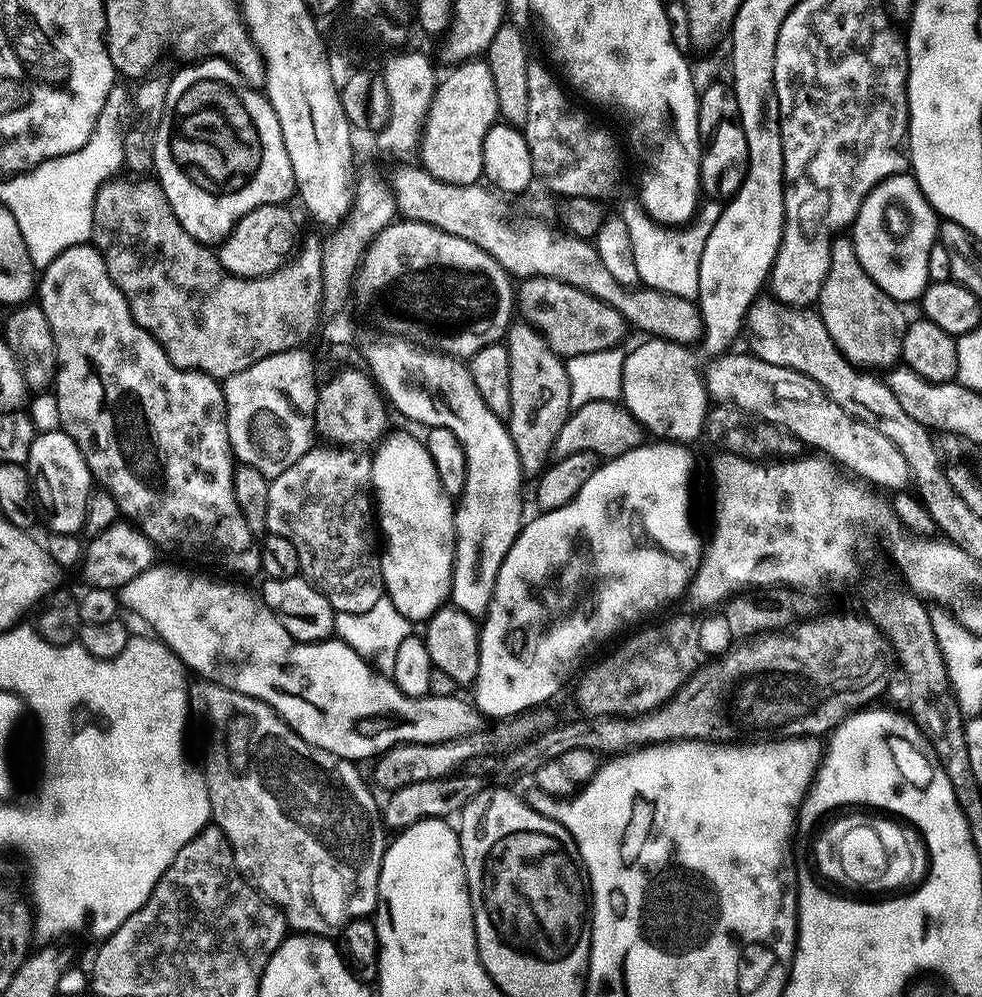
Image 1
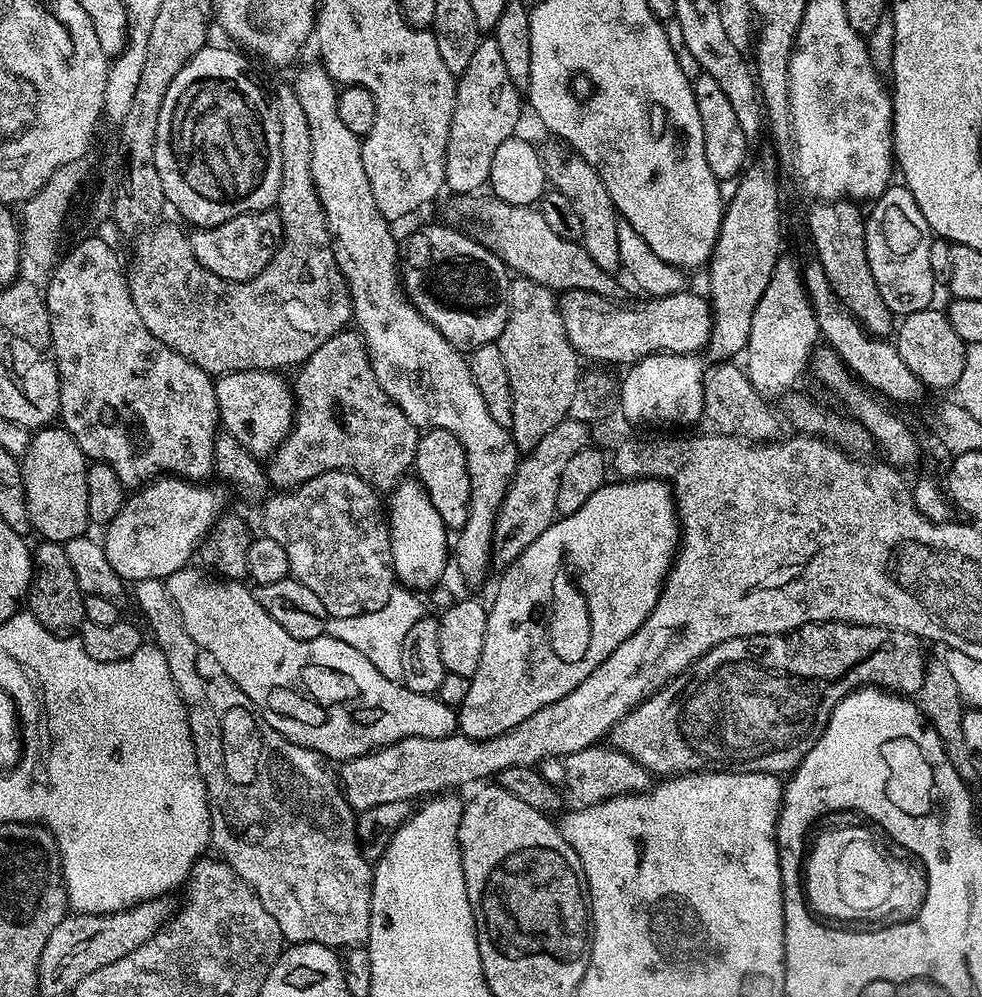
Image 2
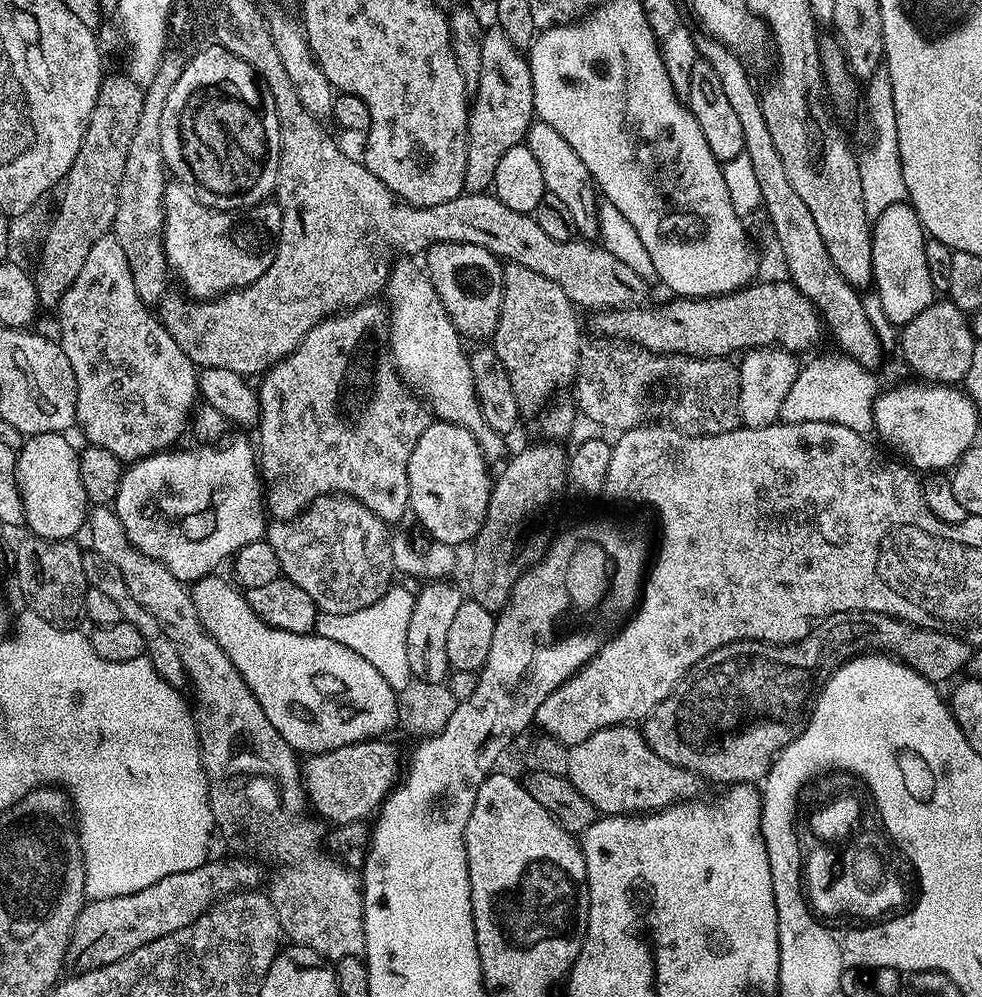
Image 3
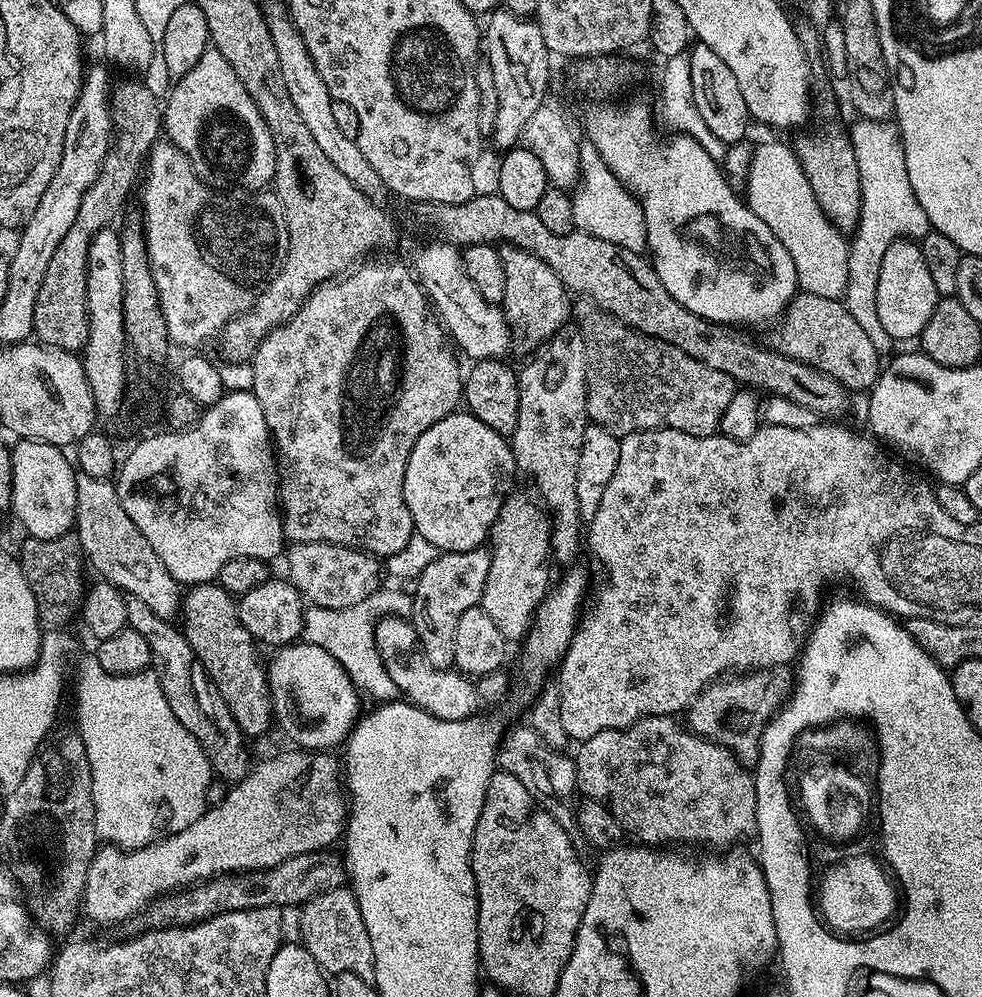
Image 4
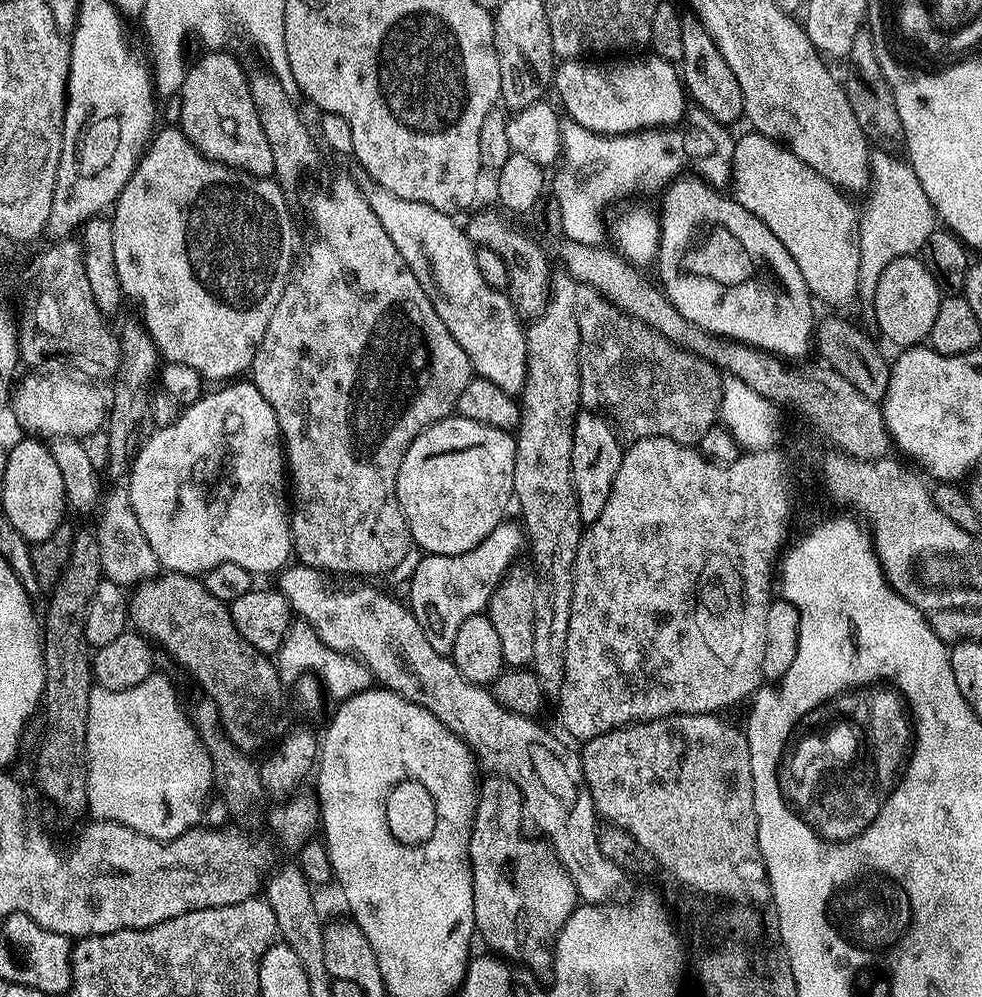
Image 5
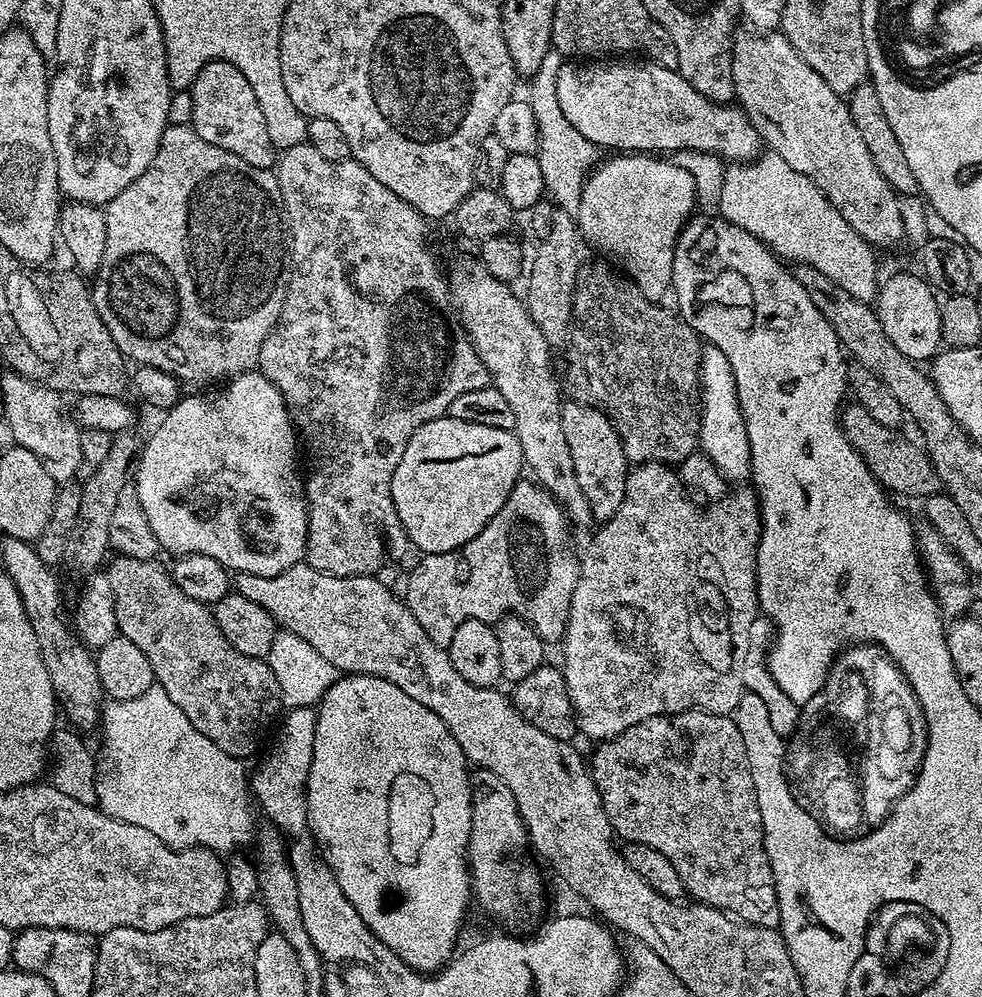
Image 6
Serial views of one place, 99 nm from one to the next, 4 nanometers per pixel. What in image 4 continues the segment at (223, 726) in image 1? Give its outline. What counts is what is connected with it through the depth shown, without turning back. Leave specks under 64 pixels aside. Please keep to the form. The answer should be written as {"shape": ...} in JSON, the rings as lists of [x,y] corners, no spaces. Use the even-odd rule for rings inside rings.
{"shape":[[[76,474],[76,522],[74,535],[80,539],[85,561],[116,589],[138,598],[164,620],[172,620],[182,608],[182,588],[170,574],[170,570],[154,554],[154,546],[146,542],[142,530],[134,526],[130,514],[116,493],[112,480],[90,478],[90,474]],[[351,887],[329,888],[321,896],[316,896],[299,909],[300,936],[302,946],[312,955],[314,962],[325,973],[349,972],[358,974],[358,978],[375,981],[374,974],[374,946],[370,946],[370,934],[366,934],[366,922],[362,922],[362,910],[356,901],[356,894]]]}

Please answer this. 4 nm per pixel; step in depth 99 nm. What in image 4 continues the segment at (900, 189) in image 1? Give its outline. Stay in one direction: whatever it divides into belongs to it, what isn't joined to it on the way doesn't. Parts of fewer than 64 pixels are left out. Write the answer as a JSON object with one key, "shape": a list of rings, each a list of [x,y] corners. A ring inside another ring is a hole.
{"shape":[[[898,239],[886,250],[882,259],[882,270],[879,271],[877,306],[878,319],[895,342],[901,340],[915,341],[920,331],[930,322],[930,314],[934,314],[934,306],[937,302],[934,282],[930,278],[930,270],[926,270],[926,258],[922,258],[922,250],[915,239]]]}

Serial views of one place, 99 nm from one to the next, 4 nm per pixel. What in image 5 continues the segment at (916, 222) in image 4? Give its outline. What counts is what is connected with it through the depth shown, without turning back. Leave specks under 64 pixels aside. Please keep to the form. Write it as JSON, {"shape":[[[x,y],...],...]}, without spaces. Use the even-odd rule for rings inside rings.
{"shape":[[[886,152],[869,155],[869,192],[866,210],[861,211],[859,230],[858,290],[859,301],[871,303],[877,292],[883,270],[894,258],[915,255],[923,251],[926,239],[936,230],[938,220],[921,182],[907,161]]]}

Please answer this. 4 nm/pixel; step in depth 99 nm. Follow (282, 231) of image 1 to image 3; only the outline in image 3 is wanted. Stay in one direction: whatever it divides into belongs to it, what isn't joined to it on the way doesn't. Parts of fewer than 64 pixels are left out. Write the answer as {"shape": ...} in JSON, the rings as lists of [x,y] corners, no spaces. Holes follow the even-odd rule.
{"shape":[[[165,183],[164,253],[175,279],[177,276],[188,287],[189,297],[210,300],[262,278],[276,257],[281,226],[280,205],[275,202],[243,210],[211,208],[198,202],[185,184]]]}

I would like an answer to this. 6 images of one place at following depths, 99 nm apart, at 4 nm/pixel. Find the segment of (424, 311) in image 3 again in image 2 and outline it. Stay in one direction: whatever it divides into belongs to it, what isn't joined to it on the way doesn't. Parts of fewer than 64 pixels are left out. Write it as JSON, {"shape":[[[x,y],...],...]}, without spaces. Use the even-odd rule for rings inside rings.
{"shape":[[[313,62],[308,64],[296,76],[294,81],[296,90],[296,97],[298,102],[302,104],[302,110],[306,110],[306,122],[310,122],[310,146],[312,153],[310,154],[310,170],[314,178],[314,186],[318,198],[322,202],[322,210],[326,214],[326,222],[328,229],[332,235],[332,246],[336,249],[336,261],[340,267],[340,273],[344,276],[344,281],[348,283],[348,293],[352,299],[352,320],[354,321],[355,331],[359,332],[364,338],[364,345],[368,351],[368,357],[372,363],[374,374],[378,378],[378,382],[382,386],[382,390],[386,390],[386,394],[394,403],[400,407],[402,414],[406,414],[406,418],[410,418],[410,422],[416,425],[417,429],[427,430],[430,428],[441,428],[450,434],[454,434],[454,438],[458,438],[458,442],[462,442],[464,453],[466,454],[466,466],[470,474],[470,502],[468,503],[468,513],[464,519],[464,524],[458,529],[460,536],[456,540],[456,568],[460,571],[460,576],[469,584],[470,587],[476,588],[488,576],[488,568],[493,567],[492,562],[492,535],[494,534],[494,522],[498,510],[502,506],[502,502],[506,498],[506,490],[512,481],[512,475],[516,473],[516,465],[518,463],[518,451],[515,442],[512,440],[512,435],[509,429],[498,426],[498,422],[494,422],[490,410],[486,410],[486,402],[482,398],[482,393],[479,392],[478,386],[474,383],[474,377],[470,374],[470,366],[466,359],[465,353],[456,348],[450,342],[446,342],[446,338],[442,338],[442,334],[438,334],[438,330],[426,318],[422,318],[422,314],[418,314],[416,307],[408,302],[407,295],[402,287],[402,281],[398,271],[398,240],[392,237],[389,221],[385,220],[384,215],[378,210],[376,199],[374,198],[374,190],[370,190],[370,182],[366,178],[366,166],[362,166],[362,154],[360,153],[360,145],[362,143],[361,137],[355,136],[352,131],[342,123],[342,118],[338,118],[338,98],[336,97],[338,85],[336,81],[331,80],[328,72],[324,69],[323,64]]]}

